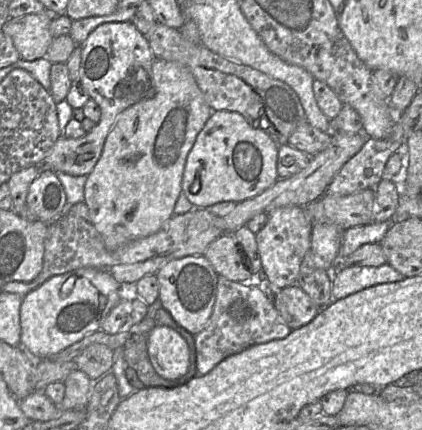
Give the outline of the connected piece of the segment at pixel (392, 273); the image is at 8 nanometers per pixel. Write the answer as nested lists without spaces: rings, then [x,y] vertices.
[[[387,263],[378,267],[356,265],[340,267],[333,274],[332,302],[375,285],[398,282],[404,278],[405,276]]]

